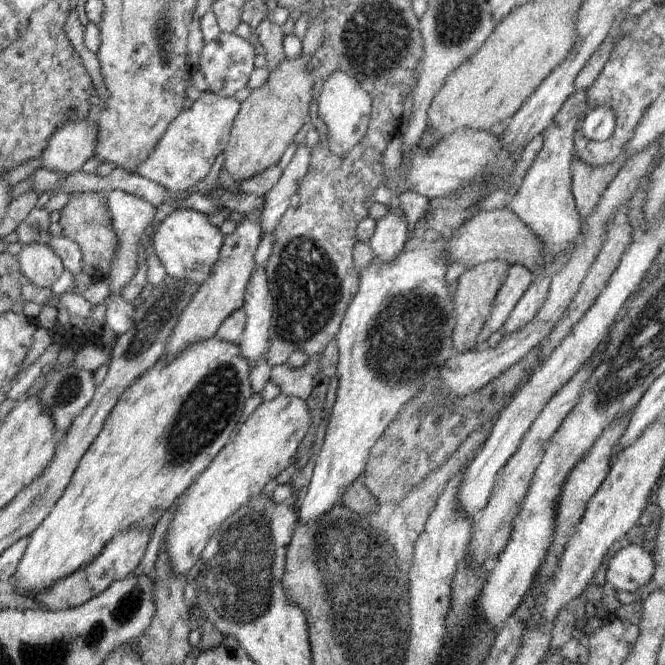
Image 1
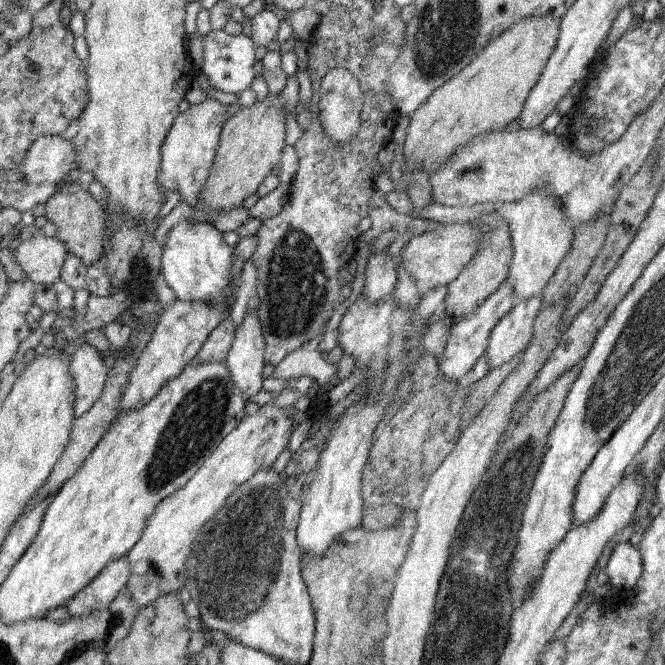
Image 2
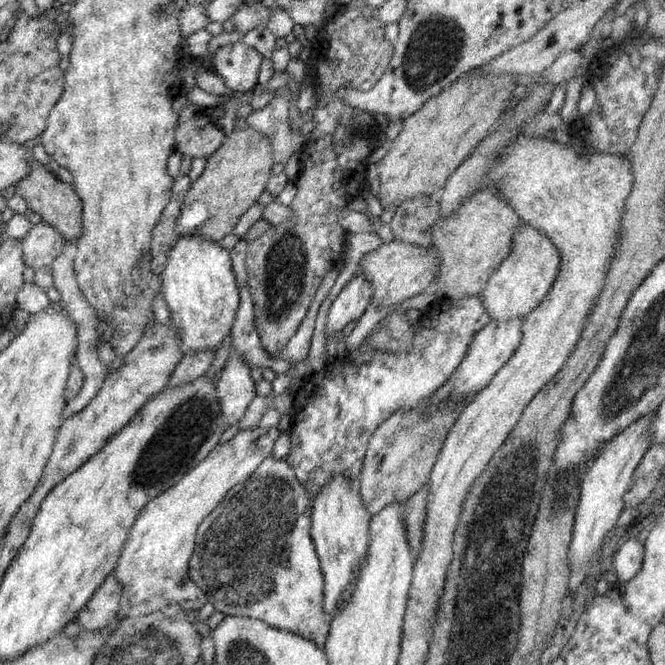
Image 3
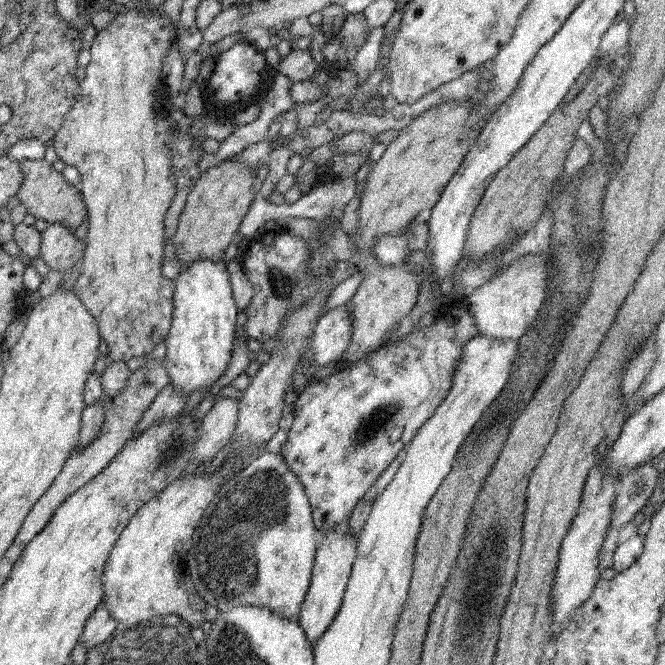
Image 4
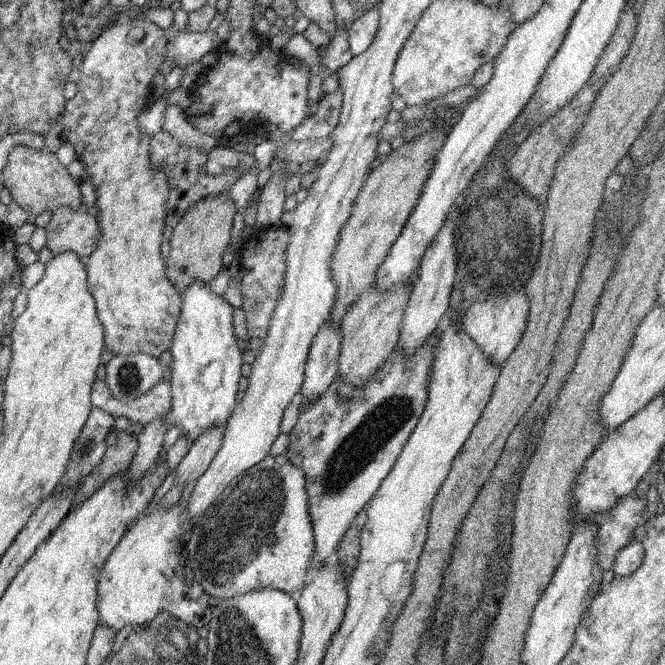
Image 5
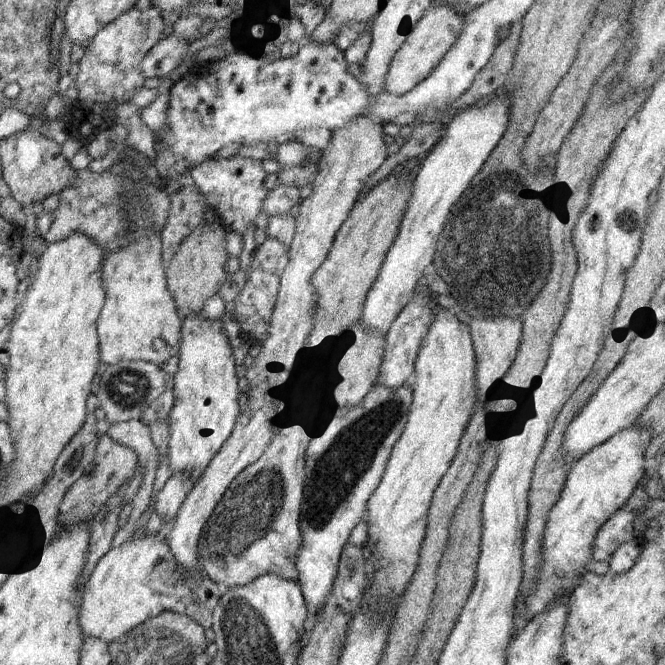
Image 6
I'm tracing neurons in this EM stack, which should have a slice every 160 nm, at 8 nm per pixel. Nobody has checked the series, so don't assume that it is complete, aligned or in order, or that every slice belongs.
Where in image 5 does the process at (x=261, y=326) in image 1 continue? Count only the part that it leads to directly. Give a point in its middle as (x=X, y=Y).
(x=198, y=459)

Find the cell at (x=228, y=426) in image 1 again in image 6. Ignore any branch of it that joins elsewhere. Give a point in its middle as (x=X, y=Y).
(x=23, y=653)

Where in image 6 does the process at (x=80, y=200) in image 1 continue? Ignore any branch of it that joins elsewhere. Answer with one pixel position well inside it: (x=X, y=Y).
(x=33, y=166)

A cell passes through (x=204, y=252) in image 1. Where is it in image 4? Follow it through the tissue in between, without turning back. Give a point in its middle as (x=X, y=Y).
(x=200, y=339)

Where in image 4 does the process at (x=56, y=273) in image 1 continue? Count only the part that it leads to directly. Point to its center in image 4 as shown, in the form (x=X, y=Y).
(x=62, y=251)

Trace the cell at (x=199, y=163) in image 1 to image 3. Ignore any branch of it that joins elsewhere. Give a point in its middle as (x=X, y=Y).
(x=198, y=138)

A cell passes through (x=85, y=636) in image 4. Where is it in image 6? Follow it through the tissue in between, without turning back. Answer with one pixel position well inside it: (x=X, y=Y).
(x=95, y=659)

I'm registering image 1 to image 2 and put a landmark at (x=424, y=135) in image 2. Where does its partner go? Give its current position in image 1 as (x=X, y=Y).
(x=424, y=135)

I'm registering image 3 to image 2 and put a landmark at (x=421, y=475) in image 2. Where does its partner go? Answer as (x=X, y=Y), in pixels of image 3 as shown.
(x=417, y=471)

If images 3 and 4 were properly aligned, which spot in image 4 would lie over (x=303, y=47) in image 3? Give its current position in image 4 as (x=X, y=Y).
(x=293, y=46)

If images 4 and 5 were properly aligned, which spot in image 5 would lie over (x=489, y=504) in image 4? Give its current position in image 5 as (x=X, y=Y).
(x=489, y=509)

